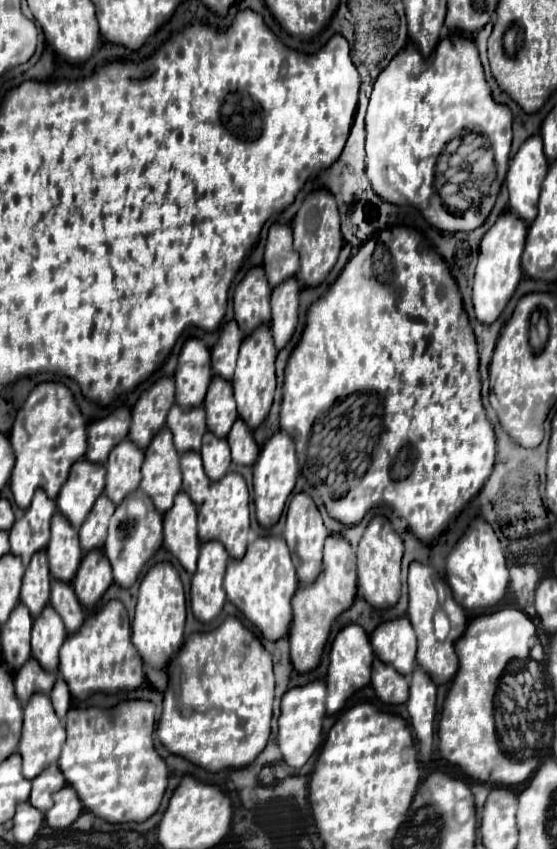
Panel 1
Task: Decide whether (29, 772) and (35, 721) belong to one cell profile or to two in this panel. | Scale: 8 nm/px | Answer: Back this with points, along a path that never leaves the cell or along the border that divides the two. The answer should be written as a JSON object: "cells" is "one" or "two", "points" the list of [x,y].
{"cells":"one","points":[[33,746]]}

